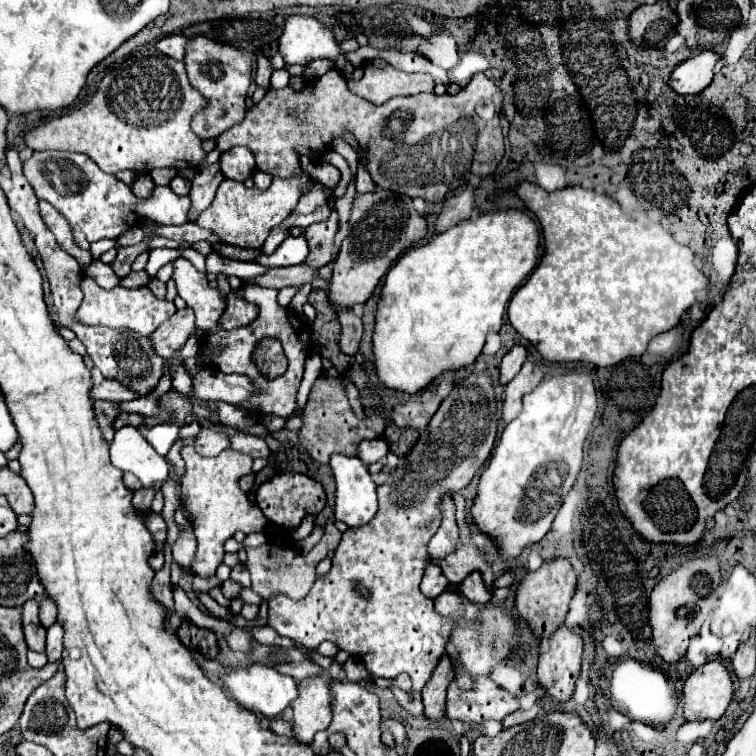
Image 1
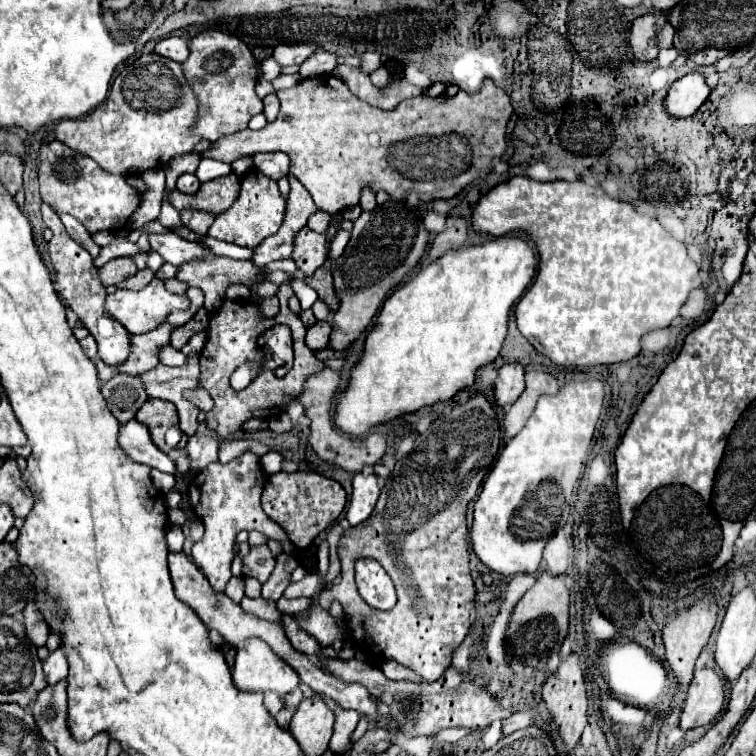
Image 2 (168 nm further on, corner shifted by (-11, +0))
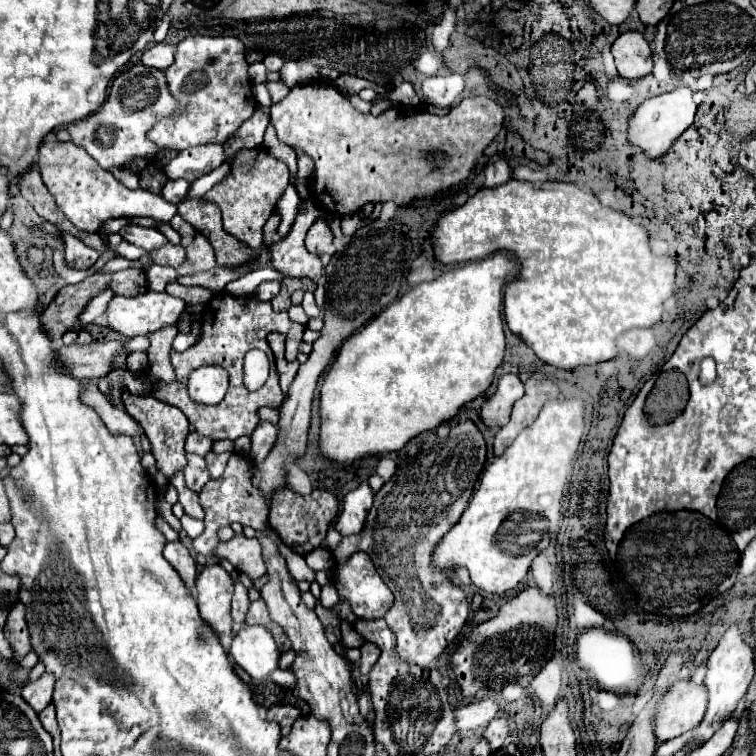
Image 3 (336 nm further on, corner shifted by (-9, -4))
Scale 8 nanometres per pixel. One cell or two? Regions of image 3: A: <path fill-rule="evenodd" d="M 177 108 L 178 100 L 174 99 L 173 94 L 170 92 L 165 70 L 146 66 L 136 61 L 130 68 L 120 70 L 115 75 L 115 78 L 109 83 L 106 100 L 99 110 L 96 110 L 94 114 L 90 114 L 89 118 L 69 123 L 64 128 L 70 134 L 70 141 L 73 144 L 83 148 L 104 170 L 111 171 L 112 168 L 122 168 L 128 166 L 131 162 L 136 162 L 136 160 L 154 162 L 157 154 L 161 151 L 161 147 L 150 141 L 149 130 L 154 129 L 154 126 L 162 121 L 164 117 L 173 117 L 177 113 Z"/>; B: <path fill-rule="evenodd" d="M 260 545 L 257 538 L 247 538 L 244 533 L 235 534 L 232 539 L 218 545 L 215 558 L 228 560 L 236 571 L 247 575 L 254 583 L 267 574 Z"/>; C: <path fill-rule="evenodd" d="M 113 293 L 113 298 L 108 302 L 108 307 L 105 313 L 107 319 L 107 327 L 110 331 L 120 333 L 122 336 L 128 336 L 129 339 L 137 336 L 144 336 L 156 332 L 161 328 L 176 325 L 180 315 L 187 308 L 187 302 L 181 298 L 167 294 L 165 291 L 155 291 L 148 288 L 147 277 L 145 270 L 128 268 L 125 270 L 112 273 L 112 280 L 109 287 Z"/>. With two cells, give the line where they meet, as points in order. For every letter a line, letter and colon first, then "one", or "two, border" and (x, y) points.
A: one
B: one
C: two, border (149, 289), (132, 296), (114, 295)

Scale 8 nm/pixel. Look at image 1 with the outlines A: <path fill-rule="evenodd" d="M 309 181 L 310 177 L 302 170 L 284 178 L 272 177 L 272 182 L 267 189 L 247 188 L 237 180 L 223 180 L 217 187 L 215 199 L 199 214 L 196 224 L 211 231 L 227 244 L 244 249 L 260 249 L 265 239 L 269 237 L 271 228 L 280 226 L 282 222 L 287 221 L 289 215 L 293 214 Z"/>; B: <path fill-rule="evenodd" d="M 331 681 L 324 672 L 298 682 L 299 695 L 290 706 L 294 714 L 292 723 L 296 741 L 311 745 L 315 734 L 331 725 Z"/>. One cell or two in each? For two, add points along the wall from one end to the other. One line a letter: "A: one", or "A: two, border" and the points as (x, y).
A: one
B: one

